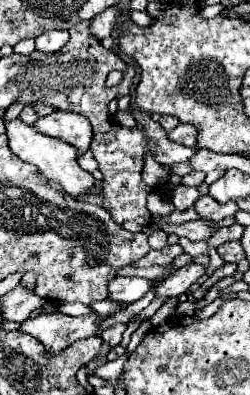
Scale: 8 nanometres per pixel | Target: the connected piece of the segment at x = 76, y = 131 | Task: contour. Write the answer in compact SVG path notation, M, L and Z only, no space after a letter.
M54 111L46 117L40 117L34 125L40 133L62 139L78 149L78 155L82 155L92 141L92 127L90 121L82 115L70 113L70 111Z

